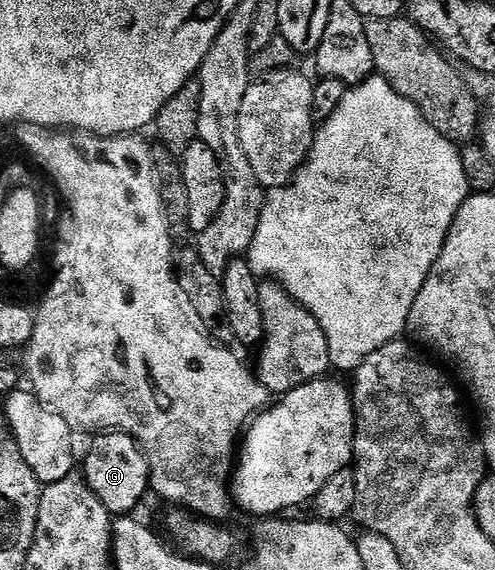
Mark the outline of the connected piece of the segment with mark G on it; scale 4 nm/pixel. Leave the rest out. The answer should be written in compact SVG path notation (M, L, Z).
M104 431L96 434L87 451L87 456L81 459L81 477L89 485L105 505L105 509L113 517L127 517L146 495L149 495L151 470L145 453L139 447L139 442L132 435L123 431Z

